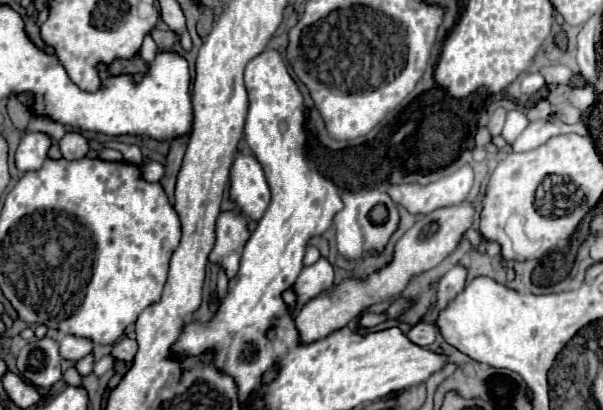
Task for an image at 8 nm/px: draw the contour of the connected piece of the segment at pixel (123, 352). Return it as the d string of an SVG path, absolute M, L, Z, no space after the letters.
M122 338L112 348L112 356L116 360L124 360L124 362L130 362L136 356L136 352L138 352L138 344L132 338Z

